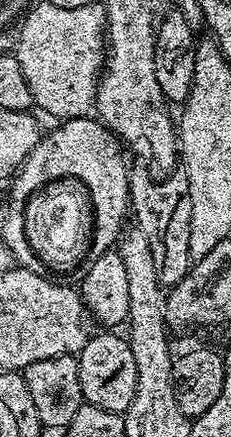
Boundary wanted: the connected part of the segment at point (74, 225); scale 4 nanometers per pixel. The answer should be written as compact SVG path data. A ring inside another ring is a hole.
M61 177L42 183L26 197L22 210L26 247L47 267L65 272L86 261L93 243L94 212L90 190L82 181Z

